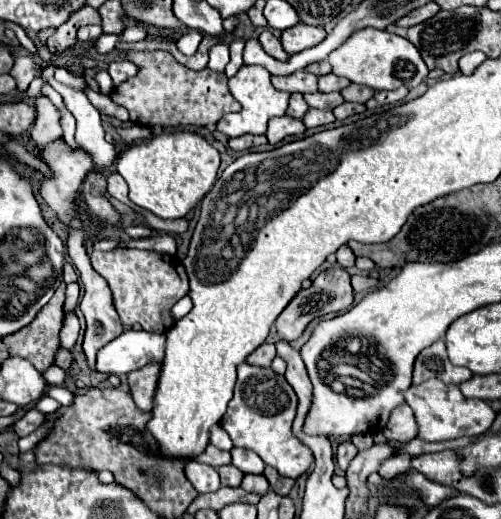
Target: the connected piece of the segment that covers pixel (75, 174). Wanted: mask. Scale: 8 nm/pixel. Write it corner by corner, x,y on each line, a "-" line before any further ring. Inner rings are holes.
57,138
57,142
49,142
43,150
41,150
41,156
43,164
49,166
49,170
53,172
53,176
45,176
41,174
39,170
31,168
31,174
37,174
39,176
39,194
43,196
43,200
51,206
51,210
59,216
59,220
67,226
71,226
71,220
75,216
75,202
77,202
77,190
81,188
81,182
83,182
83,176
95,168
95,162
93,162
93,156
83,150
83,148
71,148
63,138

